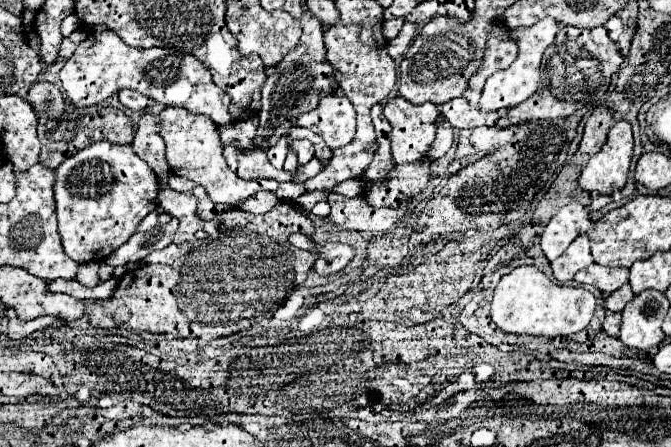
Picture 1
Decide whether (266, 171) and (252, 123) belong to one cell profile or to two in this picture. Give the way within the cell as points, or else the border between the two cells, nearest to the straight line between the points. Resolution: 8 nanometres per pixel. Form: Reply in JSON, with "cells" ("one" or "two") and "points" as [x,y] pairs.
{"cells":"two","points":[[224,146],[234,145],[234,147],[236,149],[239,149],[242,153],[252,153],[252,151],[255,151],[258,147]]}

